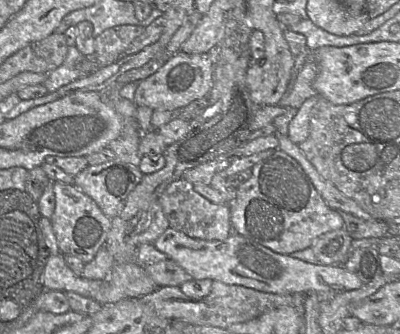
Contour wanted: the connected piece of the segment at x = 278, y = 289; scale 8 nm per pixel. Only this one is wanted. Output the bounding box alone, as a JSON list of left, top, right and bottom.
[155,227,364,297]

